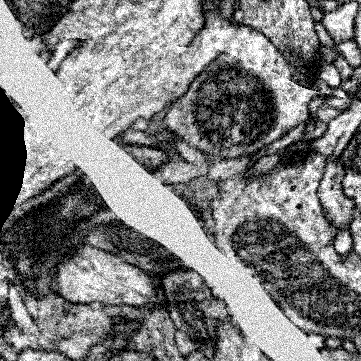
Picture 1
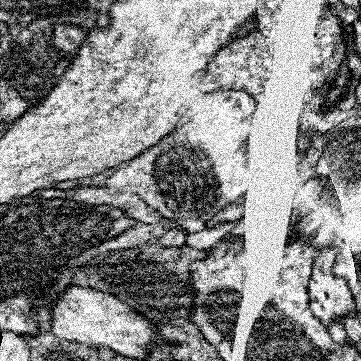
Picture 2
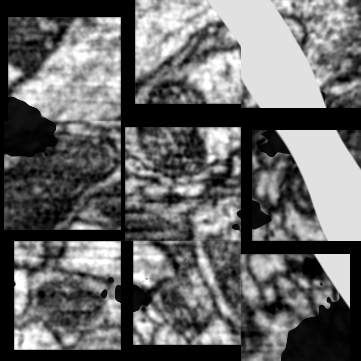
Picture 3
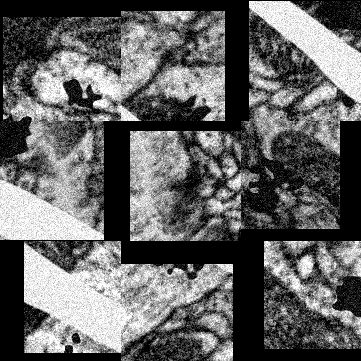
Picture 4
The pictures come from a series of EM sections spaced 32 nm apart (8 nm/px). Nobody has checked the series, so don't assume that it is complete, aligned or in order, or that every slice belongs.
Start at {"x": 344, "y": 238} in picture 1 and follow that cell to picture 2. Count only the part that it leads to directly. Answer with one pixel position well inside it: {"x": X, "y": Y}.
{"x": 337, "y": 330}

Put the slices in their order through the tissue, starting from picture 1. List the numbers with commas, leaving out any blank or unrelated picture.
1, 4, 2, 3

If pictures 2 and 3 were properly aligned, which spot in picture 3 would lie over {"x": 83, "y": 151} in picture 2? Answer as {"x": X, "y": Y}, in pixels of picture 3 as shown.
{"x": 80, "y": 114}

